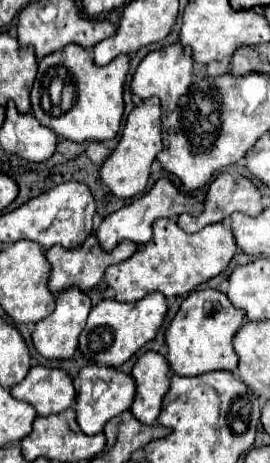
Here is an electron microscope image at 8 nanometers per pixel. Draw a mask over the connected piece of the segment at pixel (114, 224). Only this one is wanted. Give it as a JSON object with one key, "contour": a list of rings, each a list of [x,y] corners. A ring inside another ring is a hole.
{"contour":[[[160,178],[150,192],[146,192],[144,196],[140,196],[138,200],[134,200],[132,204],[108,214],[102,224],[96,230],[96,238],[102,246],[102,250],[114,250],[116,244],[120,244],[122,240],[132,240],[134,244],[146,244],[152,238],[152,222],[158,218],[178,218],[180,214],[198,214],[202,212],[202,204],[196,202],[190,196],[184,196],[168,178]]]}

